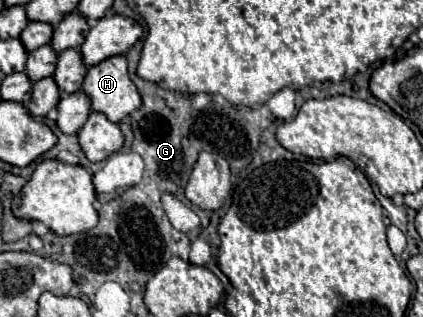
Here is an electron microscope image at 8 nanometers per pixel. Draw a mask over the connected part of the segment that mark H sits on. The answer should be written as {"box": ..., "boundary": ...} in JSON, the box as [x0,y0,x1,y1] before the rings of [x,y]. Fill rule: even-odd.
{"box":[82,56,142,124],"boundary":[[[112,56],[88,68],[82,92],[90,98],[92,112],[104,114],[114,124],[142,104],[142,98],[128,76],[124,56]]]}

